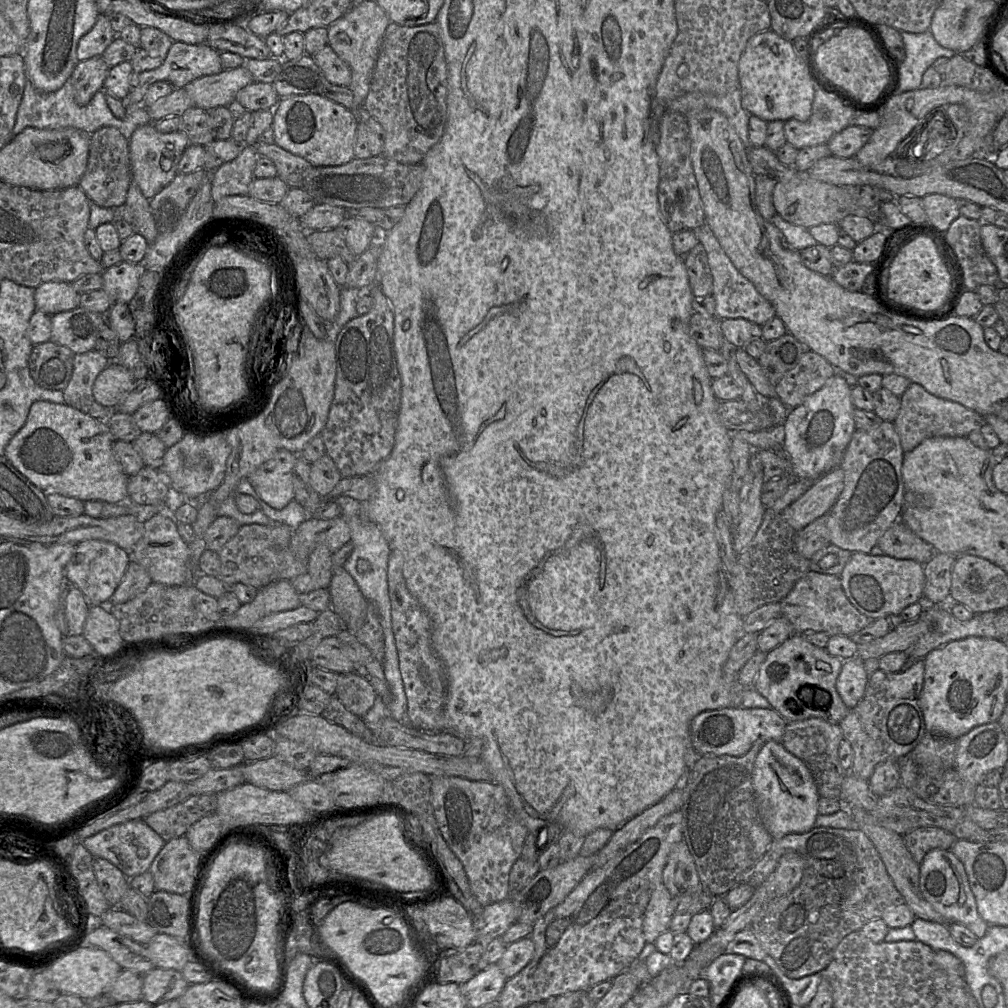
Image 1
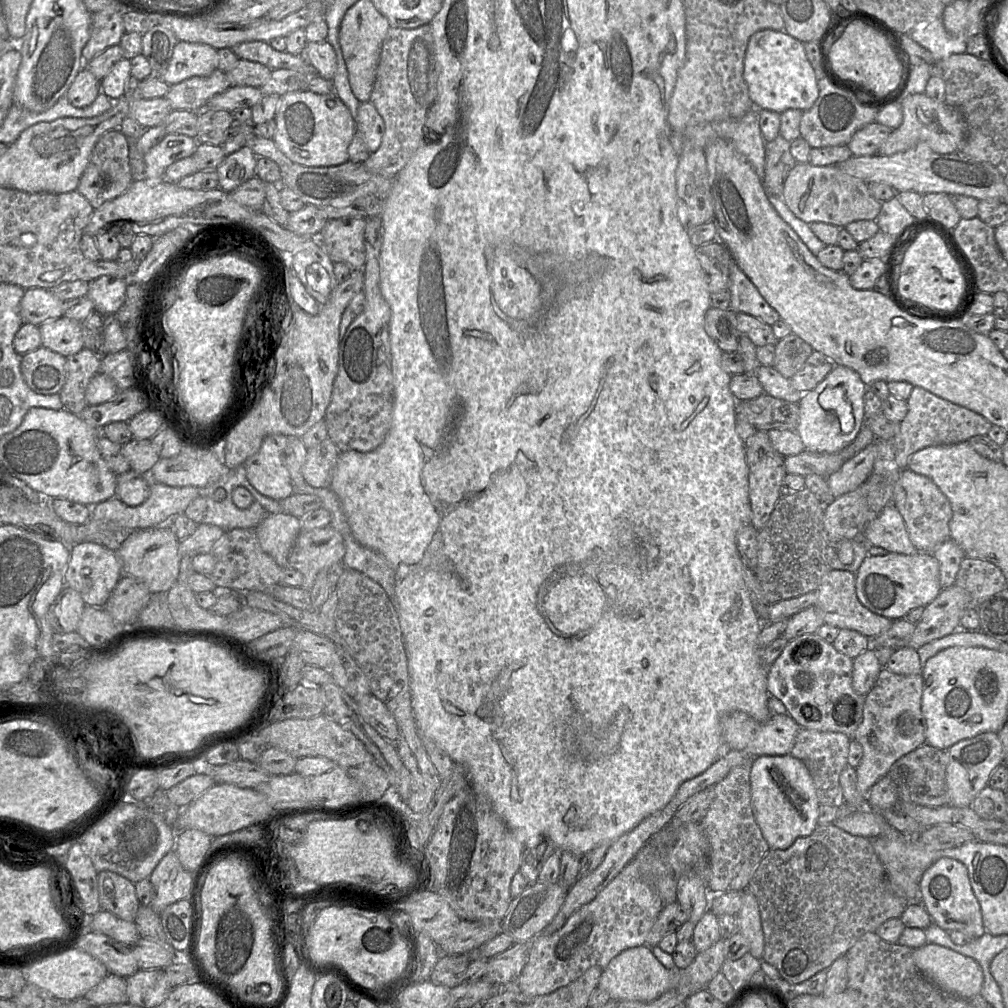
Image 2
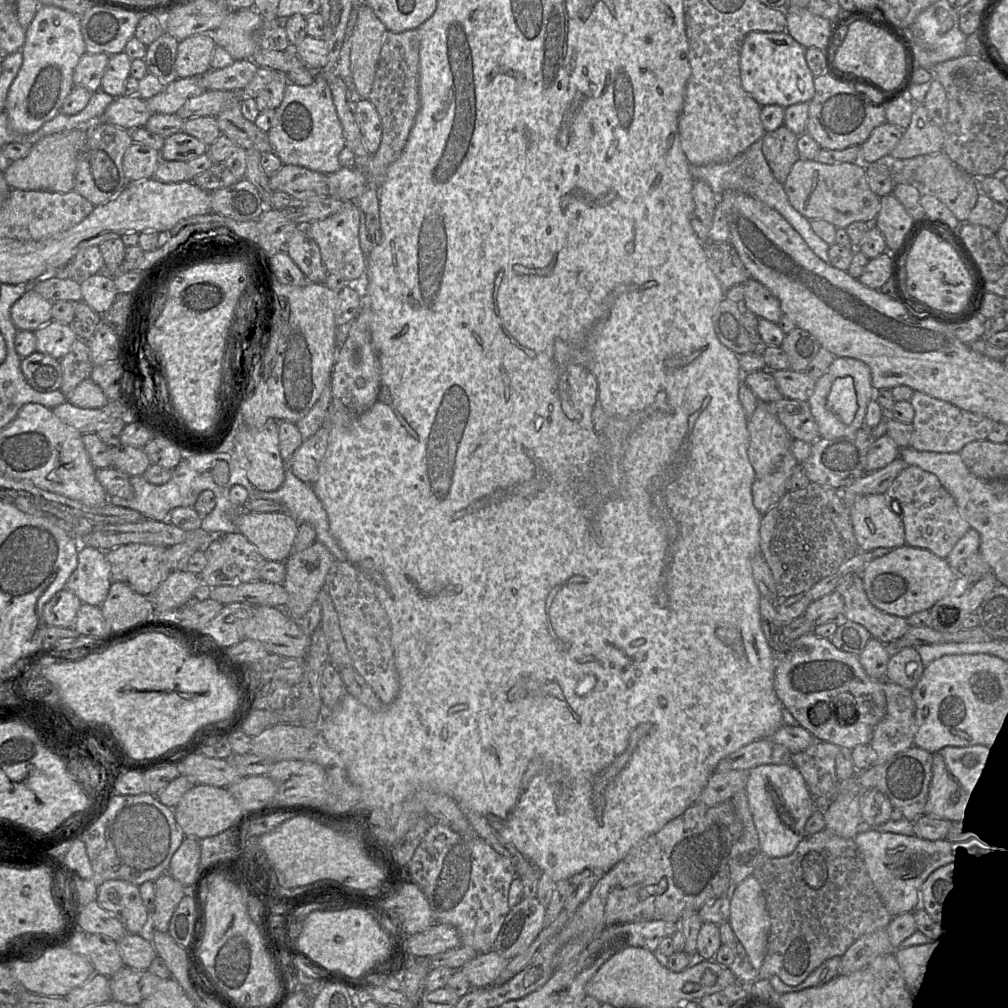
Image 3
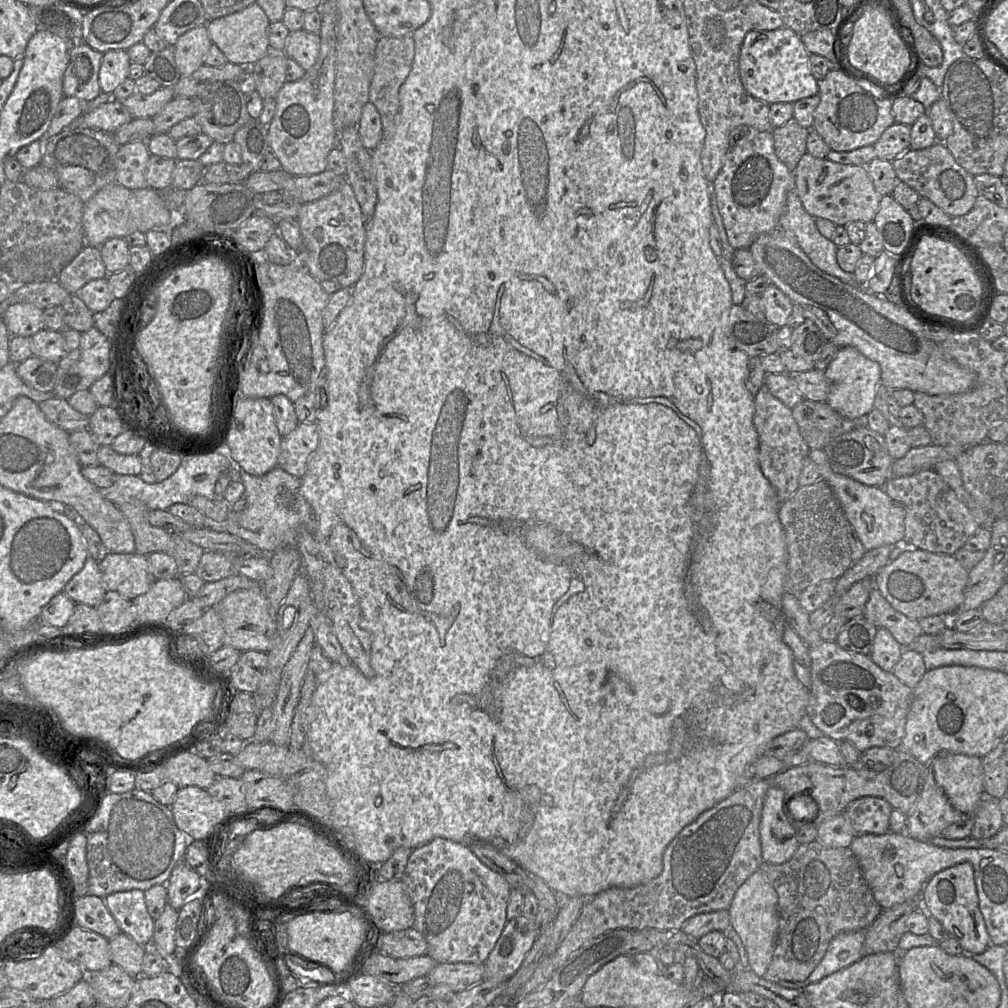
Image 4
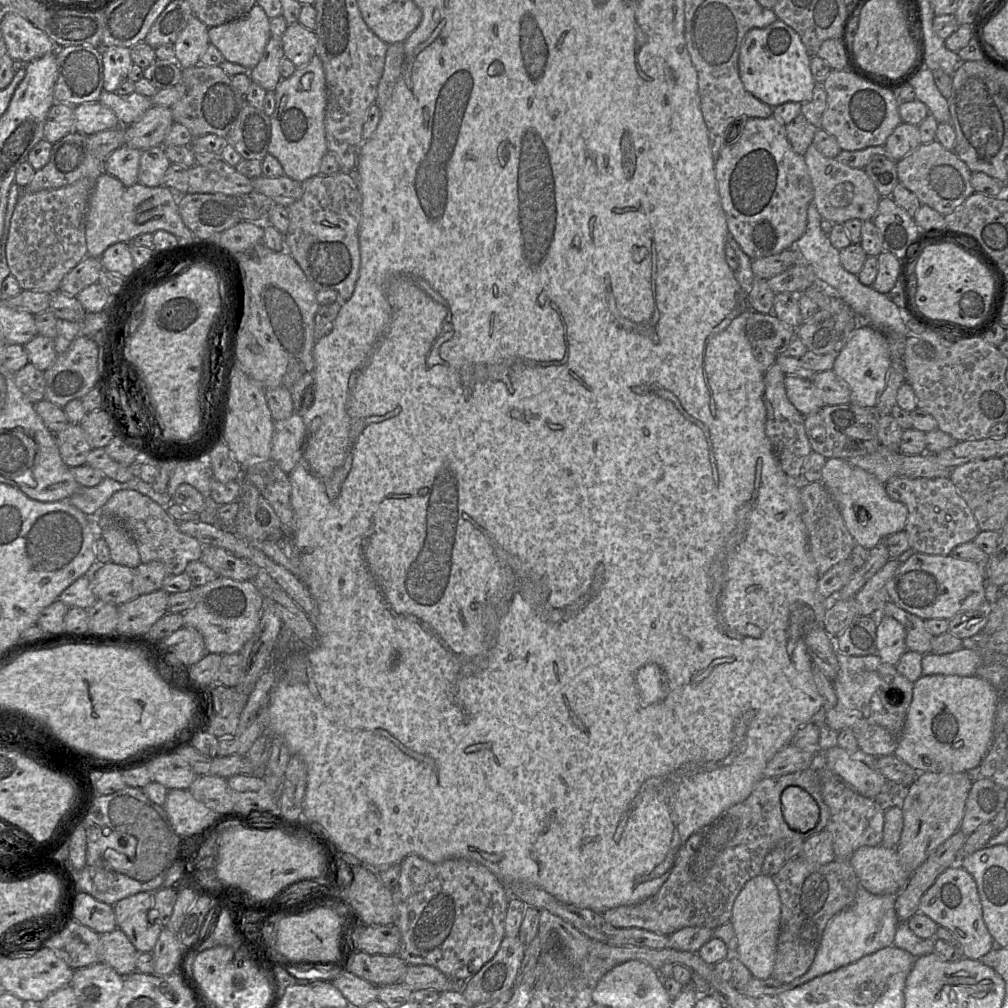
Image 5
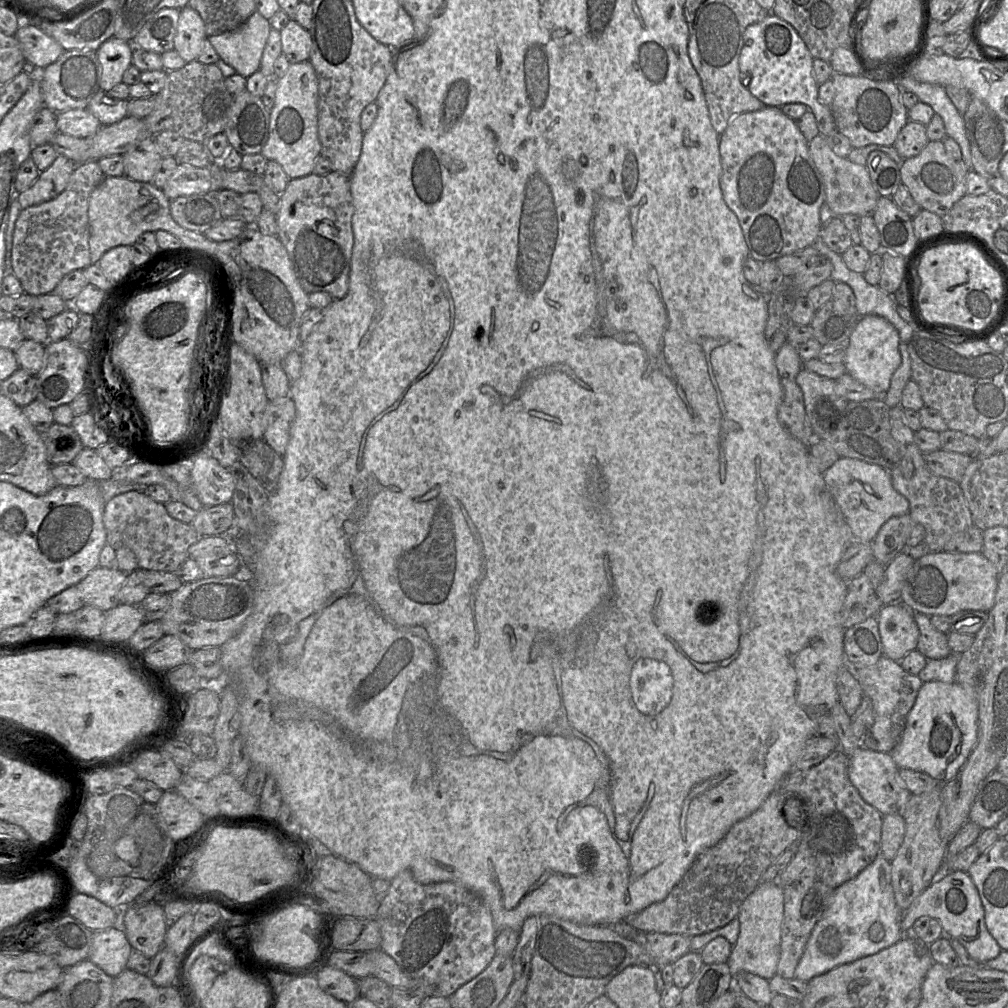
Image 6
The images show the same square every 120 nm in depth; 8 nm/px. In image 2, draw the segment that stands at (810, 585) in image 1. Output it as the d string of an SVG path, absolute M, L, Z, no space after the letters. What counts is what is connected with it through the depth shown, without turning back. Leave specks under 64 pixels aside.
M831 570L822 579L816 589L817 601L815 607L824 620L824 624L841 629L857 631L868 638L876 637L887 631L893 620L877 615L867 609L858 599L856 594L856 574L843 571Z

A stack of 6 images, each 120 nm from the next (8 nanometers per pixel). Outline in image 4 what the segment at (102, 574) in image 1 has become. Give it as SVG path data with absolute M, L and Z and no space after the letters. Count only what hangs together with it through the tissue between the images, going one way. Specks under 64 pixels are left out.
M88 556L83 568L70 579L63 592L76 604L96 608L107 592L98 561Z

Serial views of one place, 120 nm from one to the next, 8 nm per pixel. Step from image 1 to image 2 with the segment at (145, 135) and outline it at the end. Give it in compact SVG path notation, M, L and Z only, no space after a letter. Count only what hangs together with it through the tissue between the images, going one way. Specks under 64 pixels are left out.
M167 134L144 156L146 179L163 180L167 167L176 161L192 156L196 151L197 144L195 138Z

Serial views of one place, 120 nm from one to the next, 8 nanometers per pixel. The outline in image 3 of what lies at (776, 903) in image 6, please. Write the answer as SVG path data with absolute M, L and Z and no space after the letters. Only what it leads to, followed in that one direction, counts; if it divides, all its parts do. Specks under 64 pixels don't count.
M753 875L731 892L728 922L745 948L750 963L759 971L766 954L770 917L761 885Z

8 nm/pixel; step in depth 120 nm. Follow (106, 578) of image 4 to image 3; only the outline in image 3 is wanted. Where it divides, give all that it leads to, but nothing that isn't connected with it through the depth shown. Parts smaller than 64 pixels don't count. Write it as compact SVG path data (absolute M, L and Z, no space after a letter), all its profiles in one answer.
M128 544L106 552L106 558L111 566L111 581L127 584L136 593L150 597L158 586L170 574L166 566L166 548L145 545Z

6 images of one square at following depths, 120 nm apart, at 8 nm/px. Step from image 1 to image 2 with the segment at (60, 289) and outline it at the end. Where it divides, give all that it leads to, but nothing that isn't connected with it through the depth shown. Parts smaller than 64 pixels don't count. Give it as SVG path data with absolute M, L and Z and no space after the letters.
M26 289L20 302L23 323L40 326L42 323L60 318L63 316L63 303L50 289Z

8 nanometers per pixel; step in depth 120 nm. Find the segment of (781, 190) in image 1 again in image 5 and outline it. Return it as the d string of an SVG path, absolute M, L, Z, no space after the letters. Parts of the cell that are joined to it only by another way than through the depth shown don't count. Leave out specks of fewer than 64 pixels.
M813 143L803 156L814 188L812 203L816 205L822 219L833 225L843 224L851 219L873 220L881 195L865 169L851 168L835 158L827 158Z

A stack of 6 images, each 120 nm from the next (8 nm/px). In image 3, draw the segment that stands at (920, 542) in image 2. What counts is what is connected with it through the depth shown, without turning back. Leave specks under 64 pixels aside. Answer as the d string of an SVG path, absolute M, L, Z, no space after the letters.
M907 466L893 481L886 494L900 506L905 527L905 545L926 549L939 558L946 559L956 543L970 530L954 498L933 473L918 466Z

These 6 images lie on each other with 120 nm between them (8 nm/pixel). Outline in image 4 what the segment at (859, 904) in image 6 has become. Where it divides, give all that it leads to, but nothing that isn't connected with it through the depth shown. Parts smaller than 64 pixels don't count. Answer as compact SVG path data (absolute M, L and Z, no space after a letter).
M865 929L839 933L830 941L825 955L804 981L791 982L781 980L778 984L789 989L805 987L849 966L863 956L864 939Z

